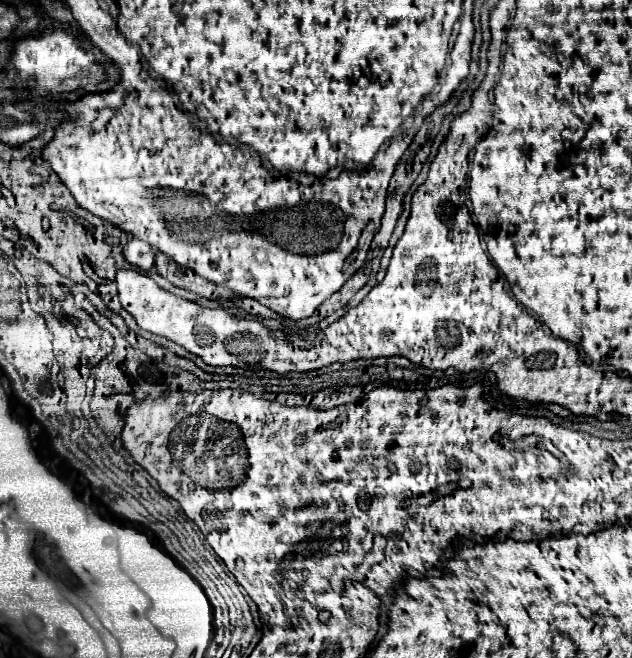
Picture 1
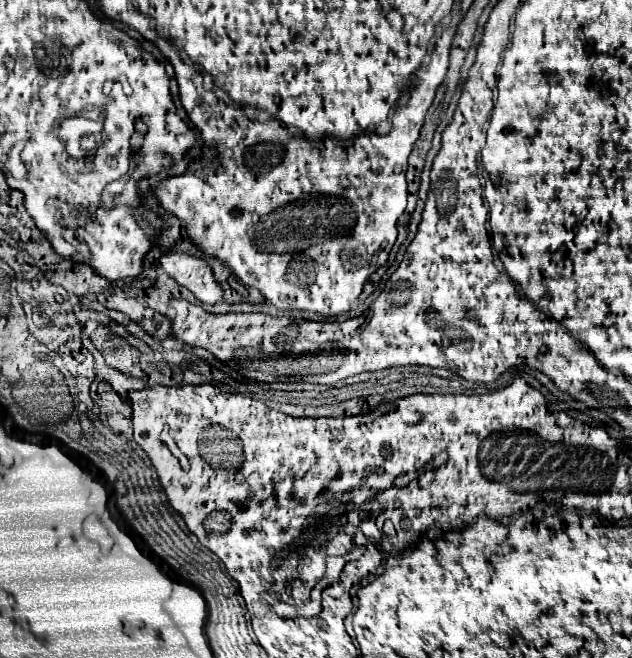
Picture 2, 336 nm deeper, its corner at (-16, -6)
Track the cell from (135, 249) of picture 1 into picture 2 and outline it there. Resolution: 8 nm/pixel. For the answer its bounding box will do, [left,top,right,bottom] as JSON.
[160,252,224,304]

